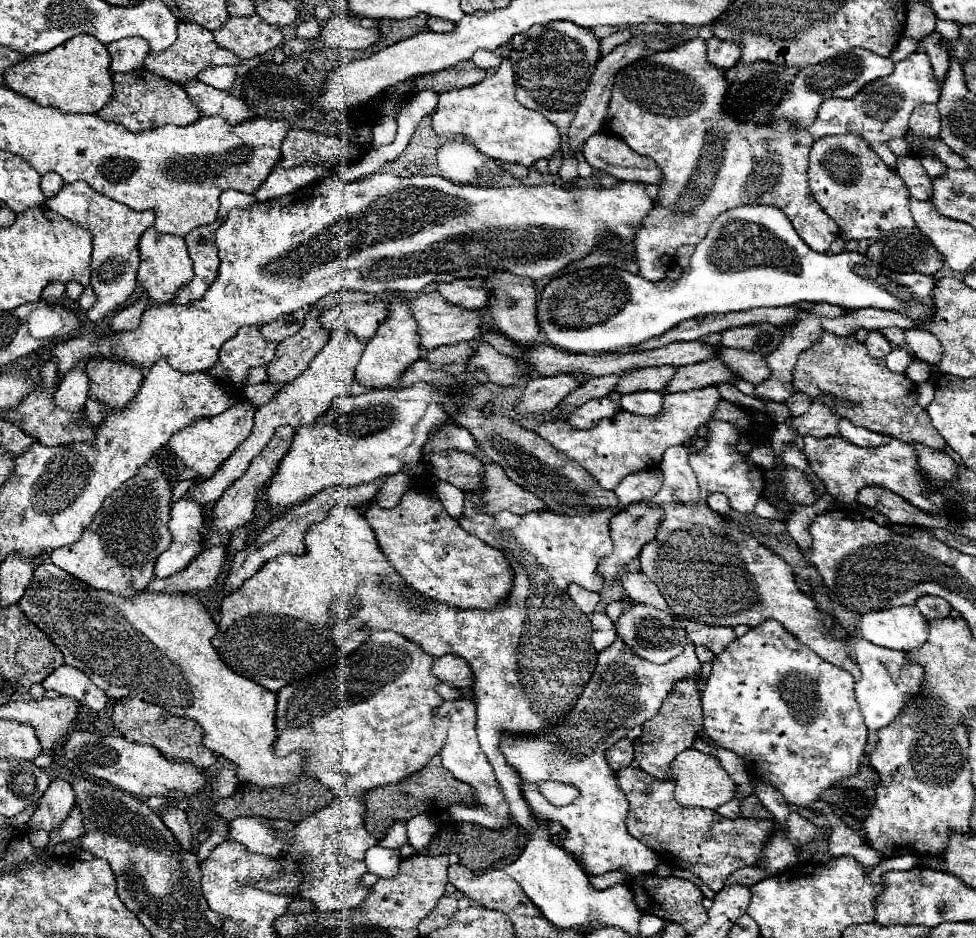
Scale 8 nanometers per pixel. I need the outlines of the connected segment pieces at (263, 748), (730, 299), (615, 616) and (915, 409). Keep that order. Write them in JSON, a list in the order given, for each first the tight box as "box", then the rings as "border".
[{"box":[18,563,302,787],"border":[[[42,563],[34,569],[34,577],[18,603],[22,613],[44,631],[54,645],[62,651],[64,663],[84,671],[94,685],[98,685],[110,699],[138,697],[148,703],[162,705],[166,711],[178,717],[194,719],[202,731],[202,743],[226,759],[238,765],[240,783],[256,787],[272,787],[294,783],[302,771],[302,755],[276,757],[274,755],[274,715],[276,715],[276,693],[260,687],[258,683],[236,675],[218,657],[210,639],[216,635],[216,623],[208,609],[192,595],[186,593],[148,593],[138,591],[132,597],[120,597],[110,591],[94,589],[76,577],[70,577],[64,569],[54,563]]]},{"box":[536,205,934,353],"border":[[[744,205],[734,211],[722,213],[710,227],[708,235],[696,245],[690,265],[684,269],[680,279],[648,281],[640,275],[618,267],[590,267],[574,273],[564,273],[554,277],[540,293],[536,319],[540,331],[544,331],[550,345],[570,351],[570,353],[616,353],[620,349],[630,349],[652,337],[674,329],[686,319],[710,313],[730,313],[748,311],[756,307],[782,307],[798,305],[802,301],[810,303],[830,303],[844,309],[886,309],[898,311],[912,321],[932,321],[934,317],[934,277],[920,273],[894,273],[880,263],[868,259],[860,253],[816,253],[812,251],[800,235],[794,231],[790,219],[776,207],[766,205]]]},{"box":[606,601,631,623],"border":[[[612,601],[612,603],[608,605],[608,609],[606,609],[606,615],[612,619],[612,623],[618,623],[618,619],[620,619],[622,612],[627,611],[630,608],[631,604],[627,601]]]},{"box":[792,333,946,449],"border":[[[824,333],[820,343],[798,355],[792,385],[794,391],[806,393],[812,399],[816,399],[822,391],[830,393],[836,399],[836,413],[850,419],[854,425],[892,435],[904,443],[918,441],[932,449],[946,449],[946,441],[932,427],[928,413],[916,405],[916,383],[906,375],[890,373],[884,361],[872,359],[866,345],[858,343],[854,337],[836,337],[832,333]]]}]

